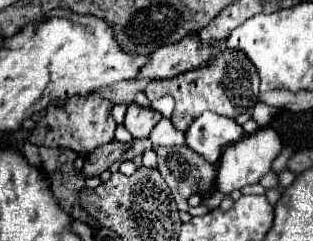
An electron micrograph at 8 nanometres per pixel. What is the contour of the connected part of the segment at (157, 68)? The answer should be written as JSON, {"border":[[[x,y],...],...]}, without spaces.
{"border":[[[197,33],[187,35],[179,43],[159,47],[139,69],[137,79],[169,79],[183,71],[201,67],[209,57],[209,49],[199,43]]]}

